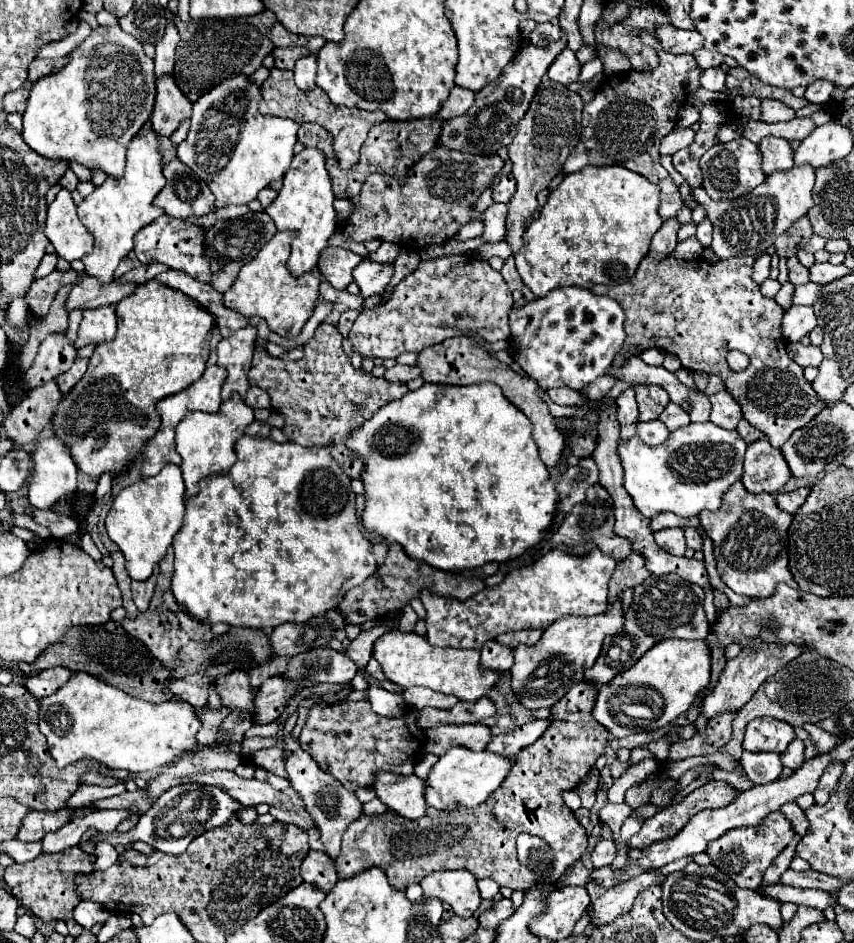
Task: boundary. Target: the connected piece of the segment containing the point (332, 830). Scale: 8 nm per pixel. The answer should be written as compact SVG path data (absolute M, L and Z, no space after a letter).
M288 735L284 739L284 749L290 751L290 755L286 759L288 781L302 795L308 813L312 815L312 819L316 821L316 825L320 829L320 839L324 843L324 849L334 859L334 855L338 855L338 847L340 847L342 833L346 831L346 827L352 821L356 821L362 815L362 803L356 799L354 793L346 791L332 775L326 775L314 763L314 759L310 759L310 755L306 755L306 751L302 751L302 747L298 747L298 741L292 739L292 735Z

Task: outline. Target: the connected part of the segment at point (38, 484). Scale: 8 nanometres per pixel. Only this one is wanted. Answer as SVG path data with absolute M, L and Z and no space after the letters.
M46 437L36 441L36 449L32 451L32 461L34 461L34 473L28 483L28 499L34 507L38 509L52 509L52 505L66 495L76 491L76 463L70 457L70 449L66 447L64 441L56 437Z

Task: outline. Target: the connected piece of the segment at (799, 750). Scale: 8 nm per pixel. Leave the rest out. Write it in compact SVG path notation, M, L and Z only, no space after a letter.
M794 739L788 749L784 753L780 753L780 759L782 759L782 765L784 767L800 767L806 759L804 759L804 743L800 739Z

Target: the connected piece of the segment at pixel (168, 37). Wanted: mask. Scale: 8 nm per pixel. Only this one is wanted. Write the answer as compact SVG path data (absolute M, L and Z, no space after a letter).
M168 23L162 41L156 45L156 57L154 57L156 79L172 73L172 69L174 69L174 49L176 49L178 41L180 41L180 37L178 37L174 23Z

